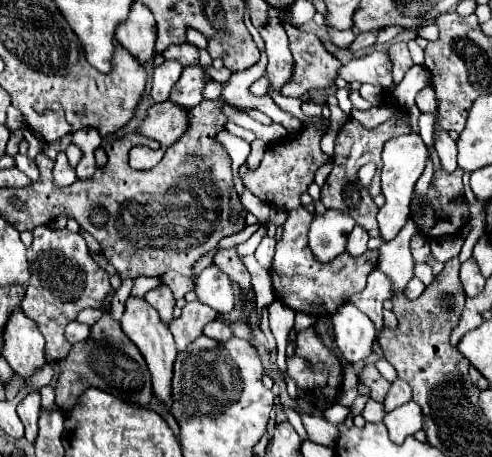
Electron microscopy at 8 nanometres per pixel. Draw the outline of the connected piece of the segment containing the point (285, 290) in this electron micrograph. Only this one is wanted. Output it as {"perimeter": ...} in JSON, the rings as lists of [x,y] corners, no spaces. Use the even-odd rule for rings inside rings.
{"perimeter":[[[297,208],[289,212],[289,218],[283,224],[283,238],[277,242],[271,266],[275,296],[295,312],[301,310],[307,314],[334,314],[345,300],[349,300],[353,294],[365,288],[369,272],[373,272],[377,266],[379,250],[367,250],[361,256],[349,256],[347,252],[343,252],[329,264],[323,264],[315,260],[315,256],[307,246],[307,230],[311,220],[313,220],[311,212],[307,212],[305,208]],[[323,300],[331,300],[333,304]]]}

